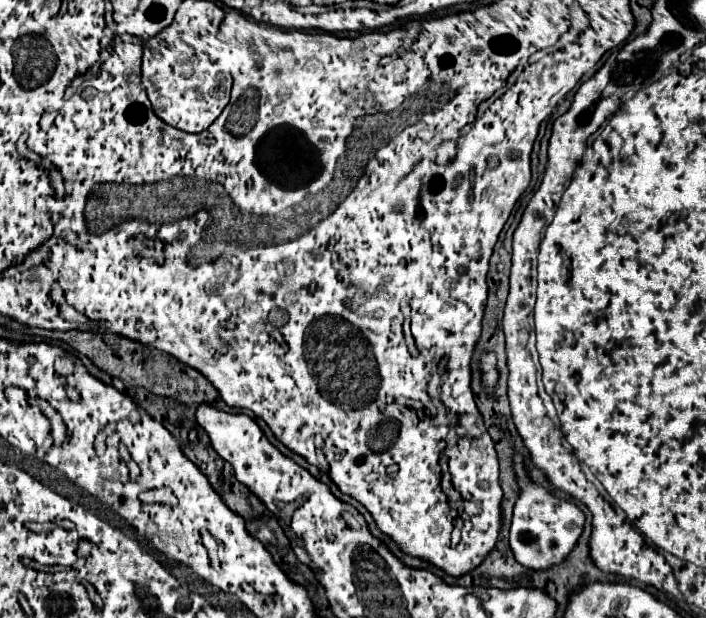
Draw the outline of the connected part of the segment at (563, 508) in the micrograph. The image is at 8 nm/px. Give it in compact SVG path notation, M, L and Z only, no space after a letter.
M514 452L514 474L520 488L516 506L514 506L514 518L510 524L510 548L514 552L514 558L518 564L530 570L548 570L556 564L562 564L574 550L582 530L584 530L584 514L582 510L566 500L556 498L550 494L544 486L532 482L526 474L524 456L520 452Z

